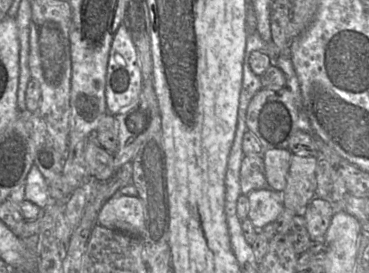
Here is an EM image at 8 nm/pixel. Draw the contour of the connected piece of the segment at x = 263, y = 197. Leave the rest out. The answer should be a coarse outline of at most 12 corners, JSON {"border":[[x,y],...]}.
{"border":[[270,187],[254,190],[248,219],[257,229],[275,223],[282,195]]}

